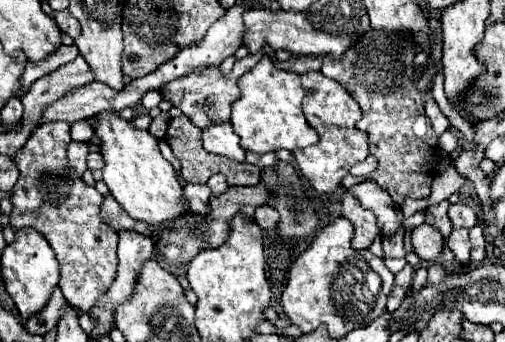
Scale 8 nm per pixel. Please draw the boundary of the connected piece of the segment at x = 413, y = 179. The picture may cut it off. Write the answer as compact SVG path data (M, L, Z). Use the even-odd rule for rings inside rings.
M372 31L364 35L356 47L348 49L342 61L332 57L324 57L322 61L322 73L338 81L358 101L362 109L358 129L368 133L370 153L378 159L378 169L370 179L386 189L396 205L400 205L404 197L424 199L430 195L434 175L430 157L438 153L438 135L424 115L424 93L432 87L434 63L430 61L428 71L414 83L412 57L414 49L408 37Z

